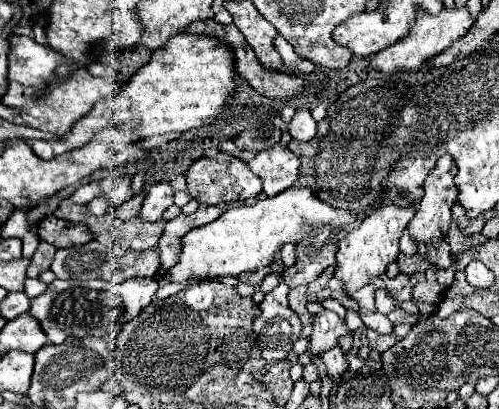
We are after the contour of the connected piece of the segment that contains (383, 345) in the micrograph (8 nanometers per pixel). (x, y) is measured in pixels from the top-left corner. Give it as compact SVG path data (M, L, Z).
M367 331L367 337L371 339L371 349L377 349L379 353L383 353L383 351L387 351L387 349L391 349L399 339L397 339L397 335L395 333L391 333L391 335L377 335L375 331Z

